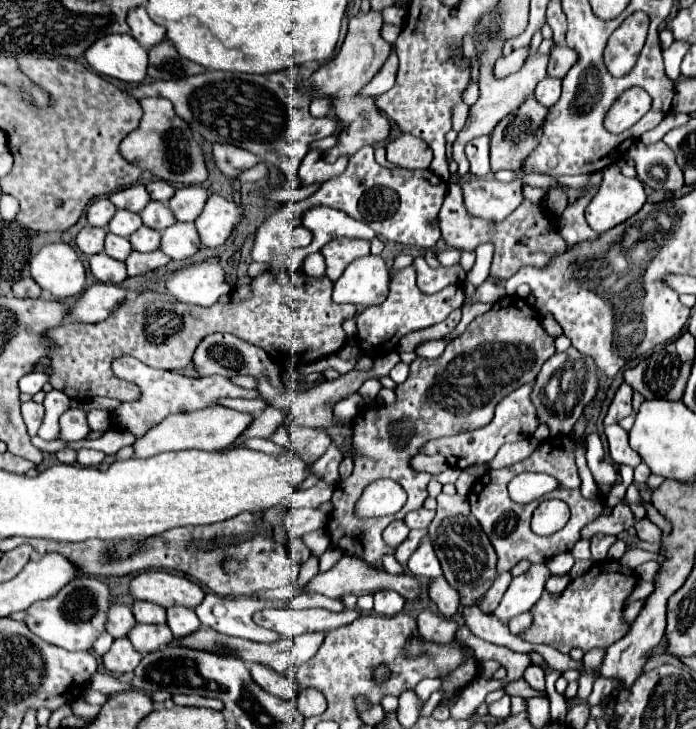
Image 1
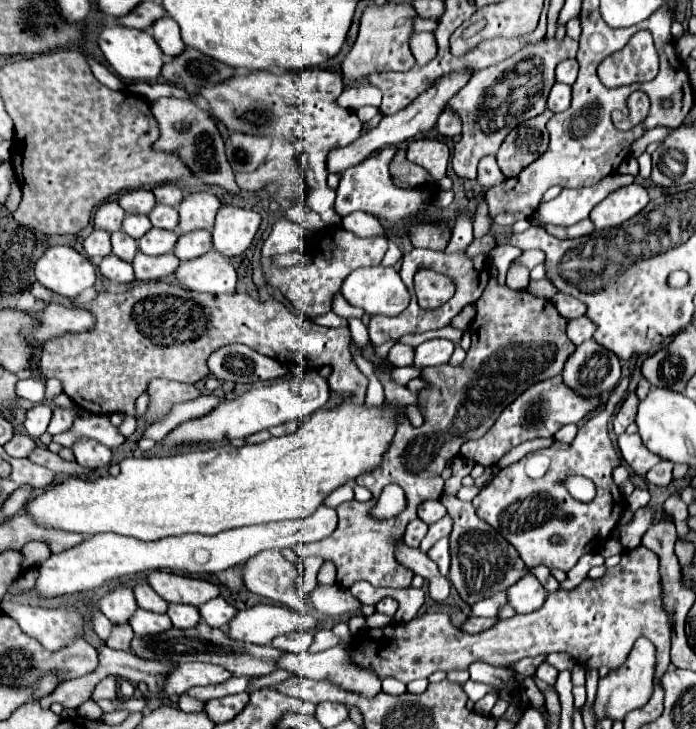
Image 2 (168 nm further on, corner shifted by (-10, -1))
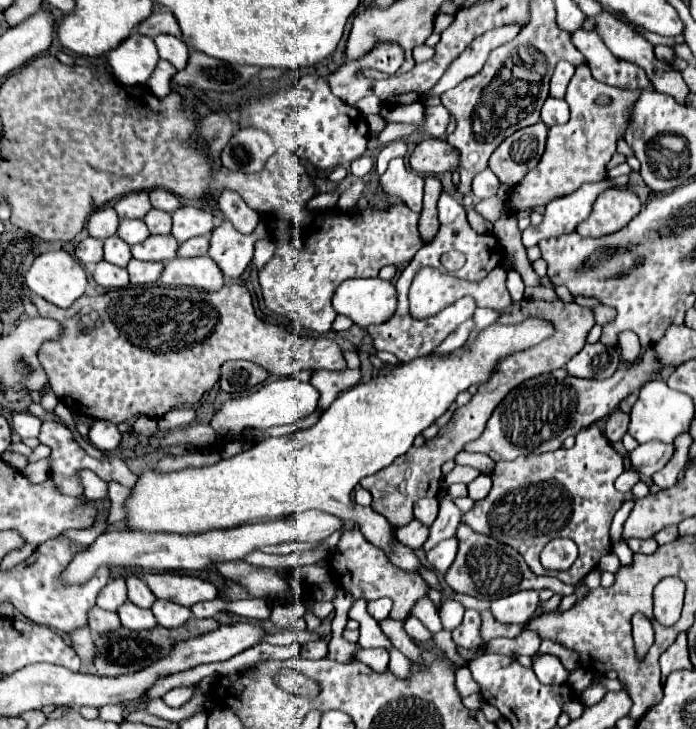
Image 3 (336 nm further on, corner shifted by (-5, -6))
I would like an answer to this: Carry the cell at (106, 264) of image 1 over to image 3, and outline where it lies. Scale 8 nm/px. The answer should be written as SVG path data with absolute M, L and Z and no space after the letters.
M101 260L95 266L93 280L99 286L103 286L103 288L125 288L125 286L129 286L127 270L125 268L119 268L119 266L113 266L113 264L105 262L105 260Z

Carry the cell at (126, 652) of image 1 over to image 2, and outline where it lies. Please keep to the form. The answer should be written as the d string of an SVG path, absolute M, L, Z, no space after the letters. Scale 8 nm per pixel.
M114 625L114 635L110 635L110 639L106 641L106 645L110 649L120 649L120 651L130 651L130 641L134 639L134 631L130 625L126 627L118 627Z

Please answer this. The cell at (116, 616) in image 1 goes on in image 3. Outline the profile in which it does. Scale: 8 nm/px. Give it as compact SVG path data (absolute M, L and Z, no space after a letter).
M113 578L97 596L97 606L105 610L117 610L127 600L127 588L123 578Z

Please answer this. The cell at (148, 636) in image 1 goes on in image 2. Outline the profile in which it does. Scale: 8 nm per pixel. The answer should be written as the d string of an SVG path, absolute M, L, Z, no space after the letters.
M138 609L134 613L134 619L130 619L130 627L134 629L134 633L138 637L150 637L150 635L158 635L158 633L168 631L172 627L172 623L170 623L168 615L154 615L150 611Z

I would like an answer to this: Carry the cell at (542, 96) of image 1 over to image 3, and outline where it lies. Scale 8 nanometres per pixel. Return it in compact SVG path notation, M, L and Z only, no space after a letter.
M547 98L543 108L541 108L541 122L551 128L557 124L565 124L569 120L569 106L565 100L559 98Z

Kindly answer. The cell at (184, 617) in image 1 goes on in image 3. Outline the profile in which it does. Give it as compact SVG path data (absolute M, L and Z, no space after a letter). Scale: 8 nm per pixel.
M155 600L155 604L151 606L151 612L157 618L157 624L165 626L165 628L179 628L181 624L185 624L185 620L191 618L191 610L185 606L179 606L171 600Z

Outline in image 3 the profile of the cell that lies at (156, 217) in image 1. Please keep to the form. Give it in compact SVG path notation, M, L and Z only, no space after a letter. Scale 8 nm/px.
M151 208L143 220L151 234L169 234L171 232L171 214L167 214L163 210Z

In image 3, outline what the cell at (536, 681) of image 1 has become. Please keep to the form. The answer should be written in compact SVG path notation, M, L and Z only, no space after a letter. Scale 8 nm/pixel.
M551 654L535 656L533 658L533 672L537 674L537 678L543 684L563 684L563 682L567 682L567 676L569 676L569 672L561 664L561 660Z

